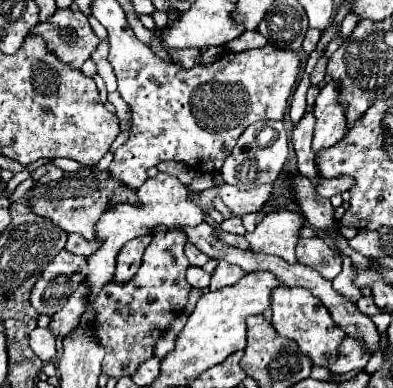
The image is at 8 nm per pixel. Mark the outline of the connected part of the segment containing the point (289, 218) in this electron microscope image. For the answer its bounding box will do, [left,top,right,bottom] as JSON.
[246,210,302,264]

